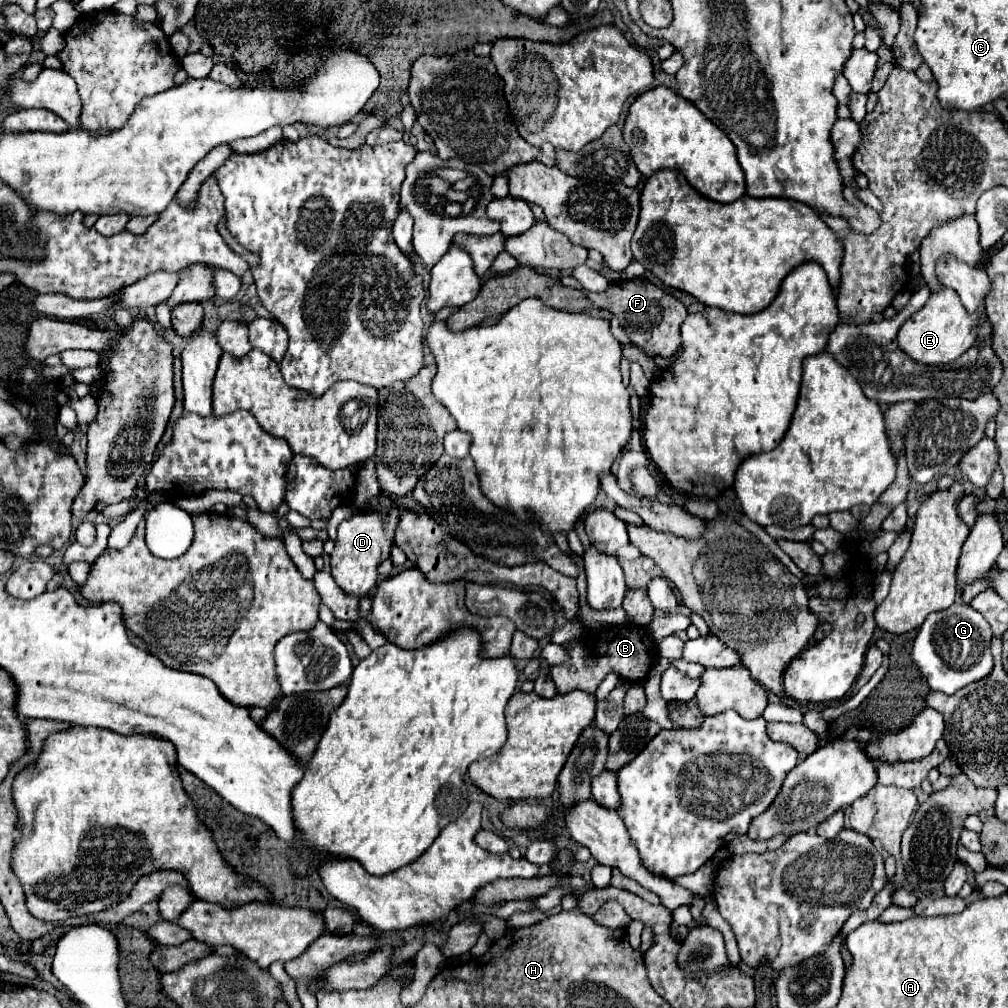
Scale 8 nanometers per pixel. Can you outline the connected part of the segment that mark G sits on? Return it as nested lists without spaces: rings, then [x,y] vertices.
[[[954,603],[948,609],[936,611],[926,617],[918,637],[914,639],[912,661],[926,677],[932,691],[952,695],[958,689],[970,683],[978,683],[990,675],[994,667],[990,639],[992,639],[992,629],[988,621],[970,605]]]

